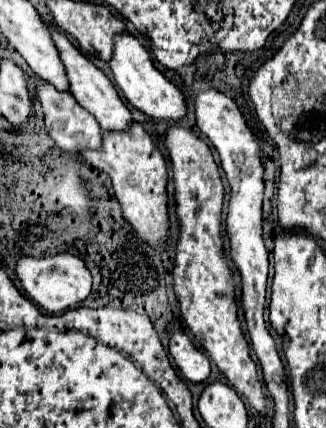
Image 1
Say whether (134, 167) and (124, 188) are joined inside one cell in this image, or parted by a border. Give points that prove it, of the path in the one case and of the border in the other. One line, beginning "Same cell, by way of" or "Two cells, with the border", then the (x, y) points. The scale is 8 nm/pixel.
Same cell, by way of (124, 176)

